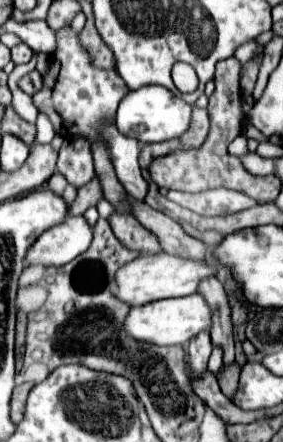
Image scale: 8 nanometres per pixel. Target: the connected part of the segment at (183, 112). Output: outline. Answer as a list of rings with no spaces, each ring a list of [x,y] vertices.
[[[146,85],[142,89],[130,91],[118,105],[116,111],[116,127],[122,135],[134,137],[140,143],[156,143],[156,141],[168,141],[174,137],[180,137],[188,125],[190,125],[190,113],[192,107],[176,97],[172,91],[168,91],[162,85]]]

